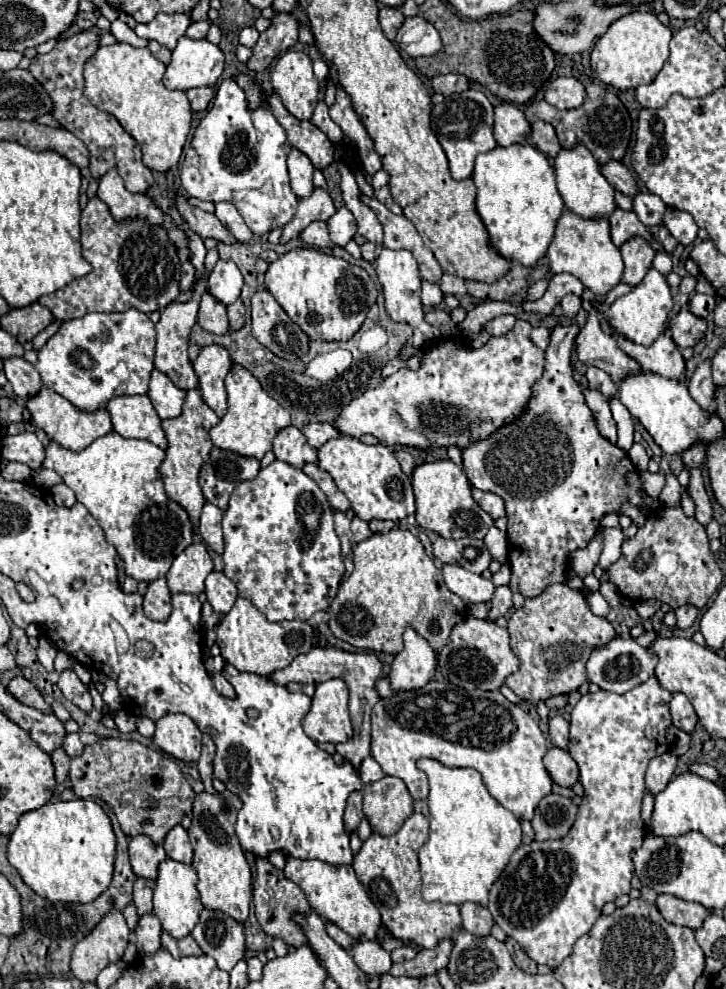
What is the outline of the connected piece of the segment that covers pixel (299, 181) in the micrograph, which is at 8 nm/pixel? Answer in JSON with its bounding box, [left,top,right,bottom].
[287,148,315,198]

